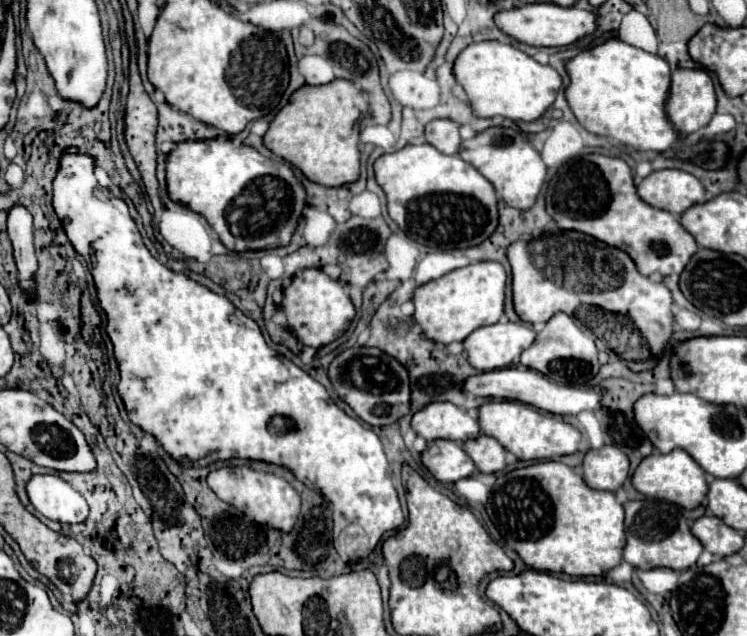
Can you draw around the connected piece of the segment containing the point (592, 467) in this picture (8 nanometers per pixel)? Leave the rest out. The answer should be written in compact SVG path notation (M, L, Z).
M602 446L598 450L588 450L582 462L584 480L590 488L616 492L628 478L630 462L624 452L616 446Z

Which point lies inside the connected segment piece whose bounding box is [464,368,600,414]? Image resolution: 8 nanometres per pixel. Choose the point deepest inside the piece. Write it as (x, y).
(528, 386)

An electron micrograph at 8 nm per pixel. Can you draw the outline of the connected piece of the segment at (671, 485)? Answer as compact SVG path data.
M678 448L668 452L668 454L646 456L632 474L632 486L644 496L668 500L668 502L678 504L678 506L688 508L688 510L702 504L702 500L708 494L708 484L704 480L704 470L690 458L688 452L678 450Z

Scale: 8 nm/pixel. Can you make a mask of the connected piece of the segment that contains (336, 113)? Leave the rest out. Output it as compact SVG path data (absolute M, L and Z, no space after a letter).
M336 78L322 86L304 84L298 88L290 102L274 116L268 132L264 134L264 146L294 164L302 174L316 184L344 186L360 176L360 116L368 114L368 102L350 80Z

